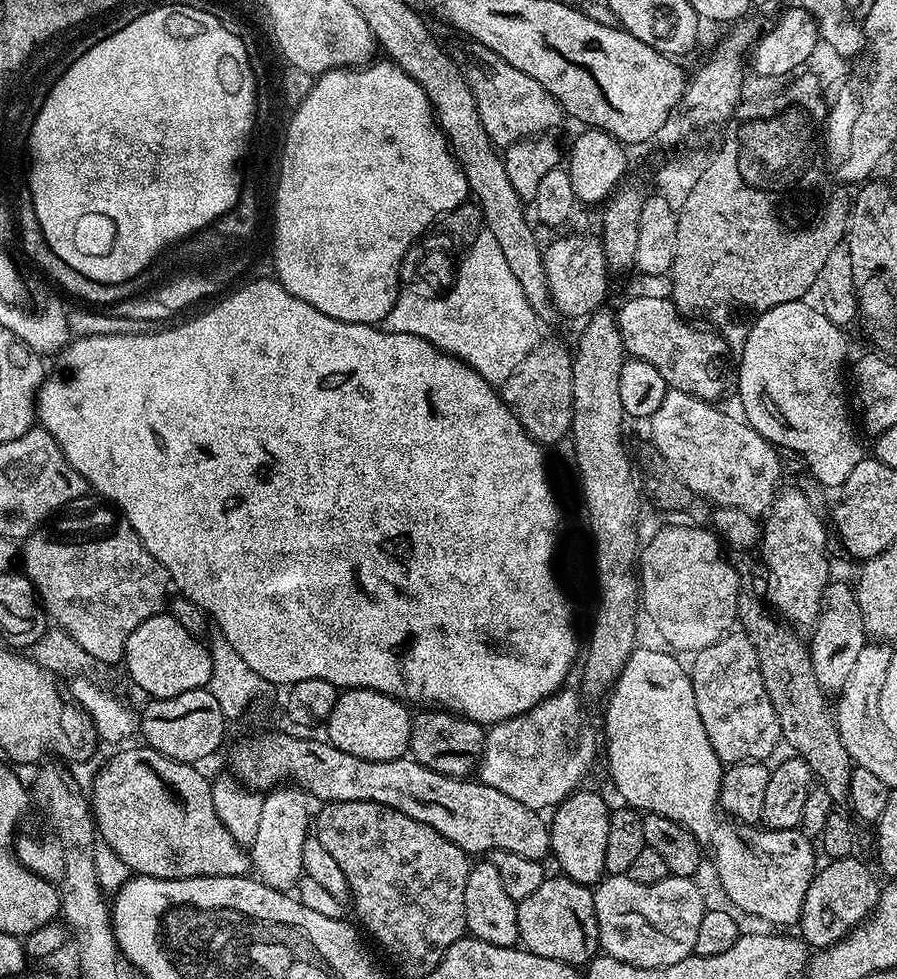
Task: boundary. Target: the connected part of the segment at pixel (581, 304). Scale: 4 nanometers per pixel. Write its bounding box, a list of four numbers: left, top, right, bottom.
[543,232,610,317]

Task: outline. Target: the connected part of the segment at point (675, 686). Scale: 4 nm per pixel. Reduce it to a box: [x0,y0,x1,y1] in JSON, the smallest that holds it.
[604,647,818,926]

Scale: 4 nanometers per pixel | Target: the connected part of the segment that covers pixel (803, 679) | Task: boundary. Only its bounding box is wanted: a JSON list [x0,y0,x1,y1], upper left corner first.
[736,594,854,806]

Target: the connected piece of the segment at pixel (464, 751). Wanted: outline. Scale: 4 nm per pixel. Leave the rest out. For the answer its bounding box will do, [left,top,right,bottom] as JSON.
[408,710,486,777]

